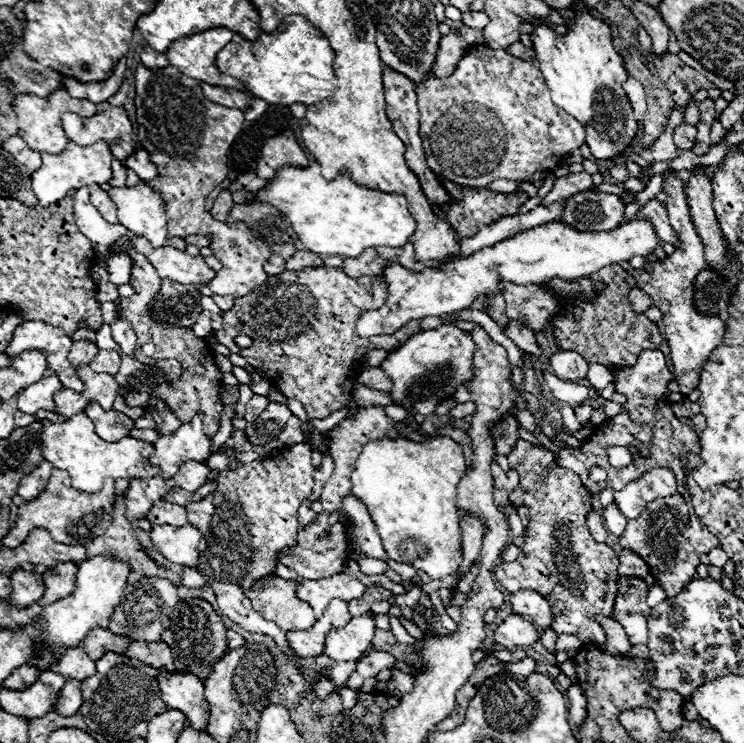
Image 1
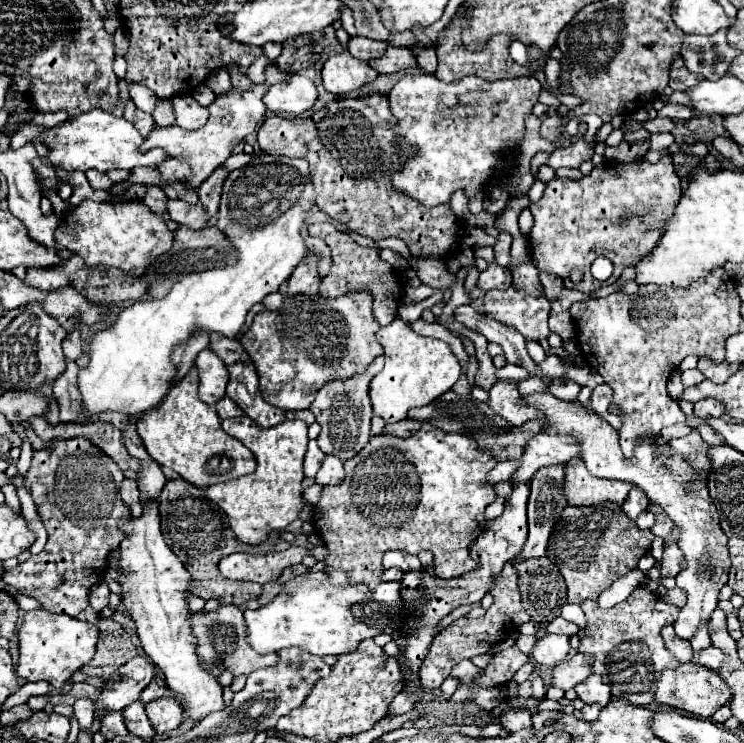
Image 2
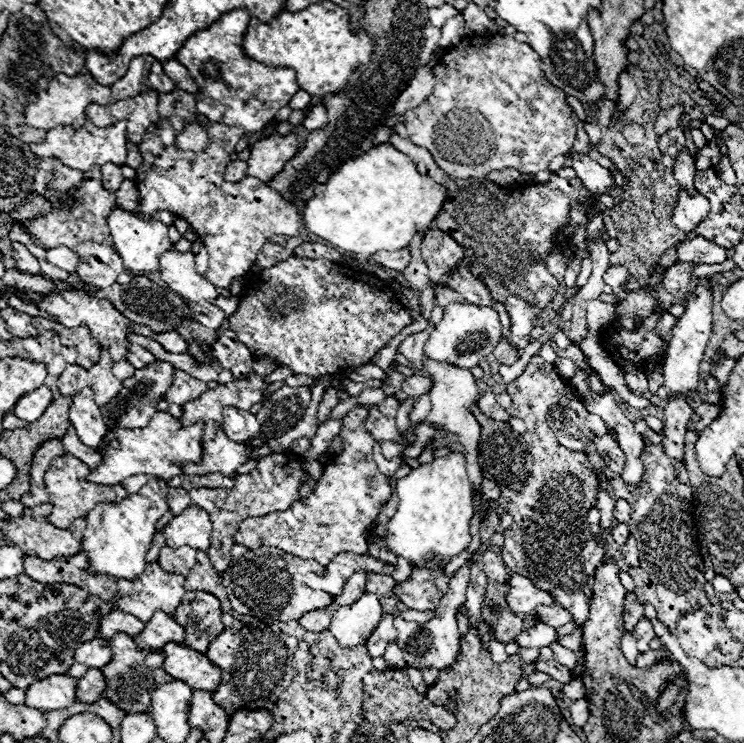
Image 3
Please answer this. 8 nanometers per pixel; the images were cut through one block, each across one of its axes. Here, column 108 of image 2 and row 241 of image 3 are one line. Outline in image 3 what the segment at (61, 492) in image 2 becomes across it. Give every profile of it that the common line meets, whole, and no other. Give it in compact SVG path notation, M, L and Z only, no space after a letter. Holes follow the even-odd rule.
M392 132L390 140L388 140L396 150L400 150L402 154L410 156L416 162L416 168L420 174L430 176L432 180L436 180L438 184L444 184L446 188L446 198L444 198L444 206L440 208L440 214L436 214L432 228L444 230L448 234L452 234L452 238L456 242L460 242L466 250L464 254L472 258L472 266L470 272L476 274L490 290L492 298L502 302L512 318L512 338L510 342L522 350L530 344L530 330L532 330L532 322L536 320L536 316L544 310L544 306L556 296L558 292L558 280L554 276L550 276L550 272L546 270L544 258L548 256L550 248L554 246L554 236L556 232L566 226L568 222L568 206L572 200L578 200L580 190L582 190L582 182L578 178L560 178L556 172L550 174L550 178L542 184L534 184L534 186L520 186L520 188L502 188L490 180L456 180L448 174L444 174L432 154L420 146L414 146L408 138L400 138L396 132ZM534 252L538 252L542 256L542 262L534 260Z

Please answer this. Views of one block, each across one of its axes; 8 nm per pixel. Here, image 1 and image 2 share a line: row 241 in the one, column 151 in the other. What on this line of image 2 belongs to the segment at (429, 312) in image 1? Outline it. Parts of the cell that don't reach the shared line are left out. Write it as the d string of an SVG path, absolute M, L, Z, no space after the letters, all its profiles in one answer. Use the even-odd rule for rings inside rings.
M144 504L144 514L136 520L130 518L122 522L122 530L126 532L126 540L120 544L122 556L118 564L124 574L120 580L124 590L122 602L136 622L144 652L164 672L168 688L182 698L182 710L186 718L198 724L210 712L224 710L226 704L222 700L222 686L218 684L216 676L200 668L200 660L194 652L196 640L186 622L186 616L190 614L186 604L186 592L190 592L190 574L160 532L158 504Z

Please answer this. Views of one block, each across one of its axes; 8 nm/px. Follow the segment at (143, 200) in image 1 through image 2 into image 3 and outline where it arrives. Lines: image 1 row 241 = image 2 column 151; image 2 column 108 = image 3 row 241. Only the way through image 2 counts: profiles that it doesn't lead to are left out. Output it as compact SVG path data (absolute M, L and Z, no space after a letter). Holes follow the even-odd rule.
M120 206L112 208L110 218L108 218L108 226L110 226L110 236L112 236L112 242L116 246L116 252L124 260L124 268L134 272L134 274L146 274L146 272L158 270L160 254L164 254L172 248L172 244L168 240L168 226L164 222L142 220L136 214L122 210Z

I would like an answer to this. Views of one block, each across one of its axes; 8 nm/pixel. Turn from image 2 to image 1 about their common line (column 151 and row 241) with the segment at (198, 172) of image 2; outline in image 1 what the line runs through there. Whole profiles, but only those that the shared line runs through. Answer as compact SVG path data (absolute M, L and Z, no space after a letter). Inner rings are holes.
M136 236L132 240L134 250L144 254L148 262L156 268L160 278L168 278L180 284L198 284L206 286L214 278L214 270L210 270L204 262L202 256L188 256L186 252L164 246L164 248L154 248L146 238Z

